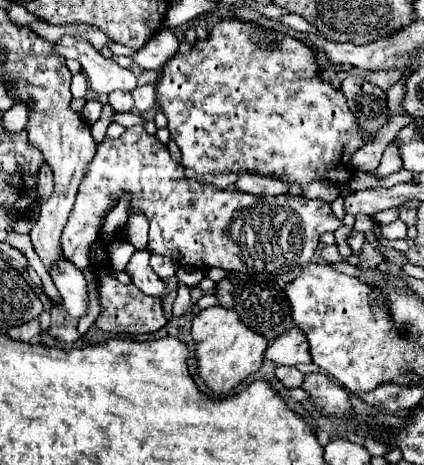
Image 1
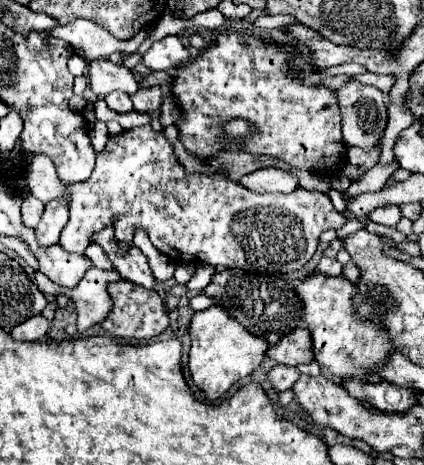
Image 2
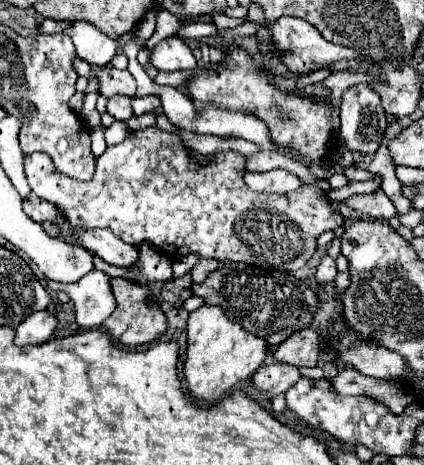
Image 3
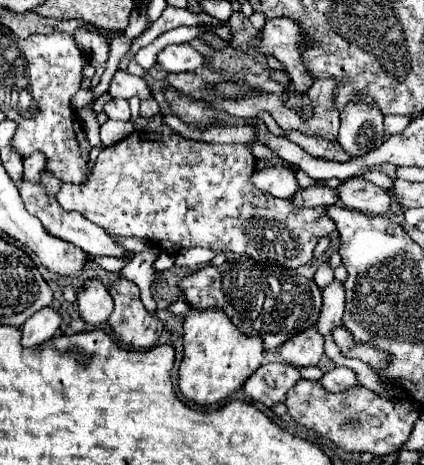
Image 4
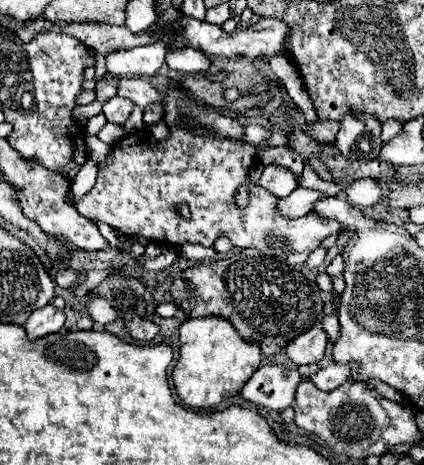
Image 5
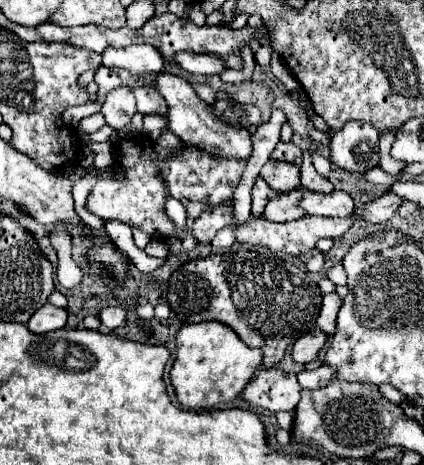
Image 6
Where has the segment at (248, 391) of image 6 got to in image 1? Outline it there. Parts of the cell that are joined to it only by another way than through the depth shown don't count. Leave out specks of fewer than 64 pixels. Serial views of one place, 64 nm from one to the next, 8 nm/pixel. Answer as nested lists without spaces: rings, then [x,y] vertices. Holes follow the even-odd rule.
[[[278,366],[274,374],[282,382],[284,388],[298,388],[300,386],[300,380],[304,380],[304,374],[298,372],[292,366]]]

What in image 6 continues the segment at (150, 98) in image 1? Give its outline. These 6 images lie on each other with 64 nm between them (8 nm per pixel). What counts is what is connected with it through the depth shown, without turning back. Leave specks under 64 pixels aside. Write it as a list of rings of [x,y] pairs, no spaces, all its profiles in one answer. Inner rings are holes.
[[[144,116],[143,122],[143,134],[154,143],[156,143],[162,131],[168,128],[168,122],[160,116]]]

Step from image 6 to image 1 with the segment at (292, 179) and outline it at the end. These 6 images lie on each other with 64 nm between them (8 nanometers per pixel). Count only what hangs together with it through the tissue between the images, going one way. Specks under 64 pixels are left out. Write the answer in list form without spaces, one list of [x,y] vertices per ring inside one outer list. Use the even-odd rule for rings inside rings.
[[[244,172],[236,182],[236,190],[240,190],[240,192],[244,190],[248,194],[276,196],[276,194],[286,194],[290,190],[290,184],[282,178],[276,178],[276,176],[262,176],[262,174]]]

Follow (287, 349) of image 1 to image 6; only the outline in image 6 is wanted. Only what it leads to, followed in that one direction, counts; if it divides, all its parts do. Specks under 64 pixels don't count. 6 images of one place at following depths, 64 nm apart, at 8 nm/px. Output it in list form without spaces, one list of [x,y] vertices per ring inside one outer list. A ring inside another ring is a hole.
[[[316,328],[316,330],[304,334],[304,336],[294,344],[294,348],[292,348],[292,358],[294,358],[296,362],[300,362],[300,364],[308,364],[308,362],[312,362],[312,360],[318,356],[318,352],[320,352],[322,346],[324,346],[324,342],[326,342],[326,334],[324,334],[320,328]]]

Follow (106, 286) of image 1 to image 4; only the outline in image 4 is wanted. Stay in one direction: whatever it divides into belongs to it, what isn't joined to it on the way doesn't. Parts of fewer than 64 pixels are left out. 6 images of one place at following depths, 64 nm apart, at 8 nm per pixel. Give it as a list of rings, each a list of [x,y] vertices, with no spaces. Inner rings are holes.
[[[116,280],[110,294],[114,300],[114,312],[108,322],[120,340],[136,348],[154,346],[164,326],[158,318],[146,312],[138,286],[128,280]]]

